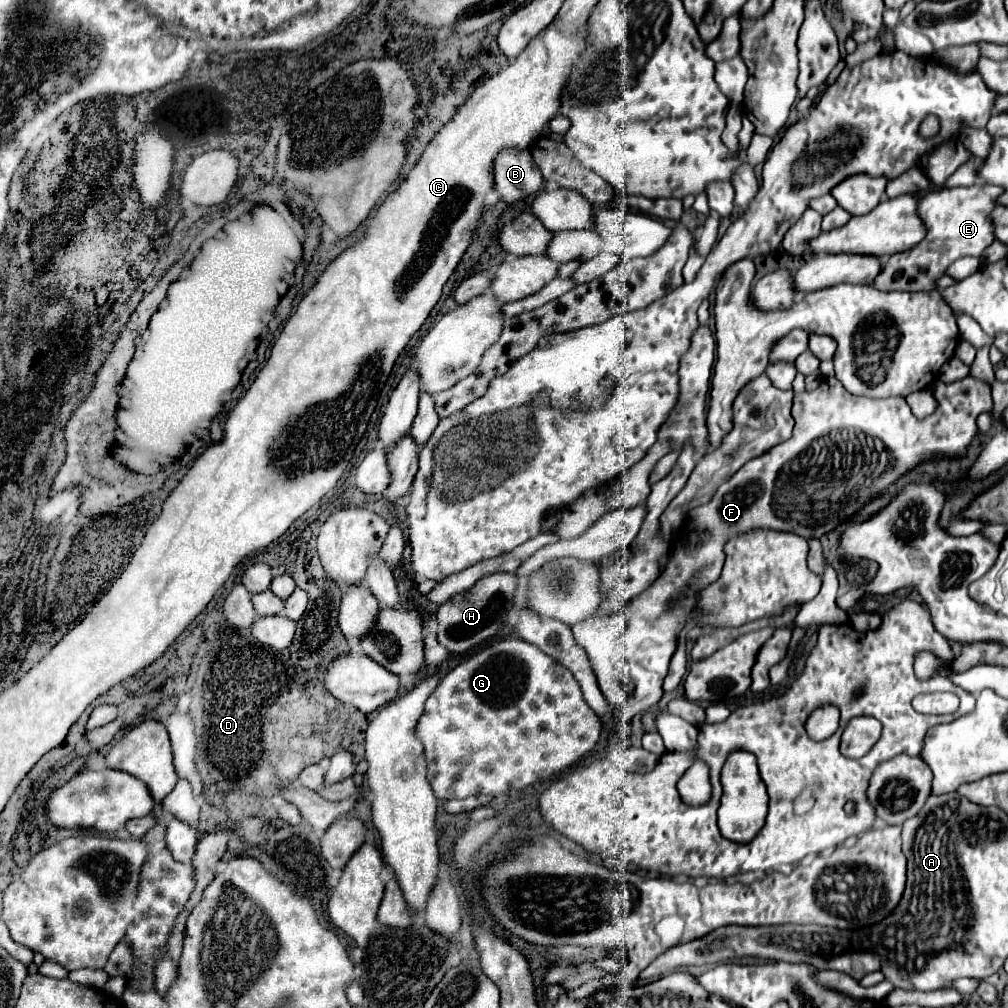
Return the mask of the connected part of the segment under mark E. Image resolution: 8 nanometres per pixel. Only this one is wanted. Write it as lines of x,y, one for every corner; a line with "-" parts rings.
978,181
970,187
938,187
926,193
920,201
920,217
928,227
926,241
918,243
914,249
894,253
884,259
882,273
876,277
874,287
886,291
930,291
934,289
934,281
944,275
950,263
968,255
980,257
990,241
996,239
990,215
998,207
1002,191
1002,187

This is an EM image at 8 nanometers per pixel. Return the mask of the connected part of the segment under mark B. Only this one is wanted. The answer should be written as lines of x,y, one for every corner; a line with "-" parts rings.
502,149
492,163
494,189
506,201
520,201
542,189
544,179
536,163
532,161
530,149

